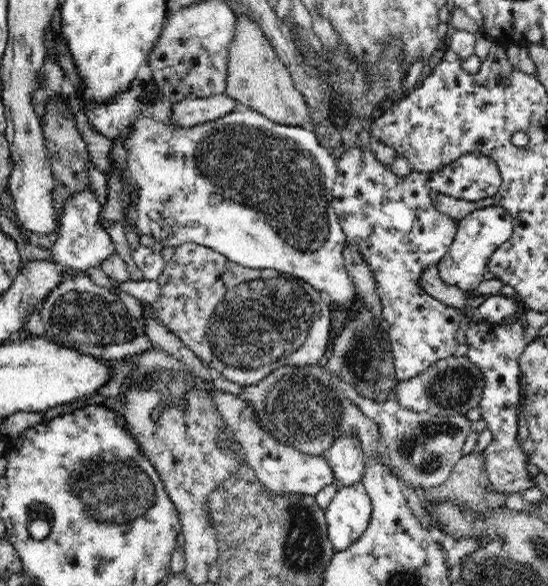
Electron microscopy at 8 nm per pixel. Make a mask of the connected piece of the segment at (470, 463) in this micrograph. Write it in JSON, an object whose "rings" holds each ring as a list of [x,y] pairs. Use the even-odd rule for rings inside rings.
{"rings":[[[484,451],[471,452],[463,455],[460,460],[454,465],[450,477],[442,483],[432,488],[426,488],[423,491],[423,500],[425,502],[437,502],[438,500],[452,500],[454,504],[460,506],[460,510],[468,510],[472,512],[476,518],[480,516],[483,518],[491,509],[504,506],[506,503],[507,495],[492,489],[490,480],[486,476],[486,466],[484,466]]]}

